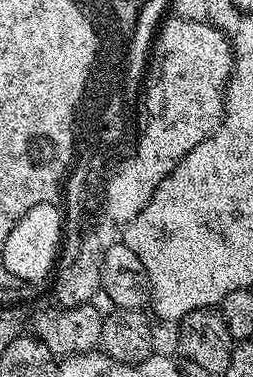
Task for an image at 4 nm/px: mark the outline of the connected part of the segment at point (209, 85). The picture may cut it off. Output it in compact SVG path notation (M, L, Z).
M169 17L160 24L148 60L148 82L143 87L145 128L137 139L133 156L105 187L107 218L124 225L139 217L171 169L221 124L225 115L224 90L232 71L233 47L225 33L212 23Z

